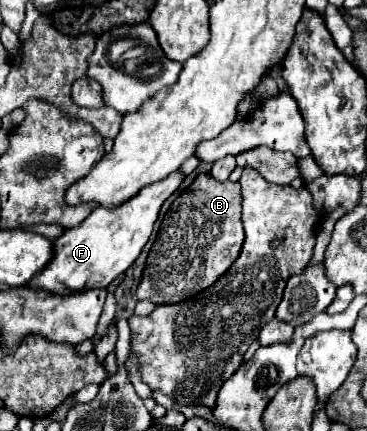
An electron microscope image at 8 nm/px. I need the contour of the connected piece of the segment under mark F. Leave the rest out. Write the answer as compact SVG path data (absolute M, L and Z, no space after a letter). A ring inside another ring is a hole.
M175 170L167 178L141 188L137 196L129 198L129 202L123 202L121 206L115 206L113 210L105 210L103 206L95 208L91 216L83 220L81 226L65 230L65 234L55 240L53 260L27 286L35 290L47 290L53 294L107 288L119 274L127 272L127 268L137 260L153 232L153 224L163 202L181 186L183 180L185 174L181 170Z

